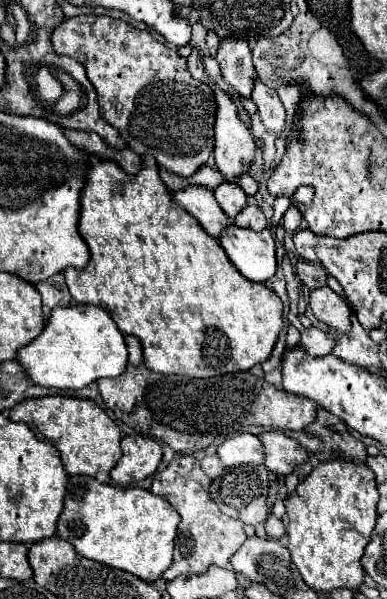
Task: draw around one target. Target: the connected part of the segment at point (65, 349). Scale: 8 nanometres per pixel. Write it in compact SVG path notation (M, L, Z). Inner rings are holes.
M73 303L55 307L43 333L19 349L17 361L41 387L83 389L101 377L119 377L127 367L125 337L105 309Z

